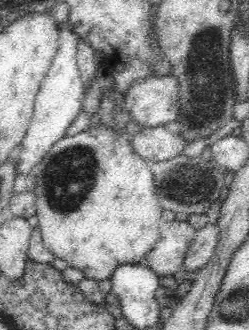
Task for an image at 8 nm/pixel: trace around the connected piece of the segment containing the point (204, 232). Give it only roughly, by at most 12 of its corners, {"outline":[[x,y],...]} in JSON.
{"outline":[[216,224],[199,228],[180,270],[198,272],[211,259],[219,238]]}

